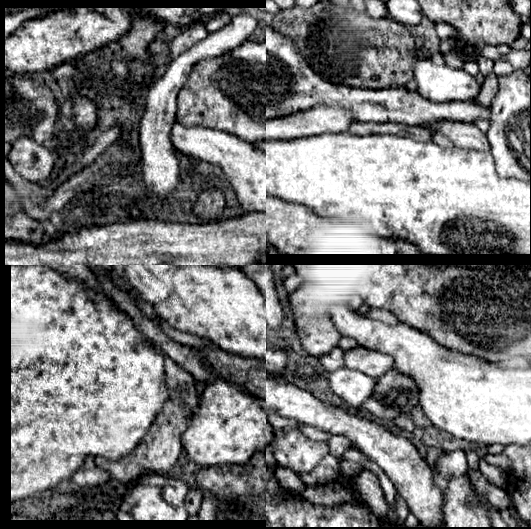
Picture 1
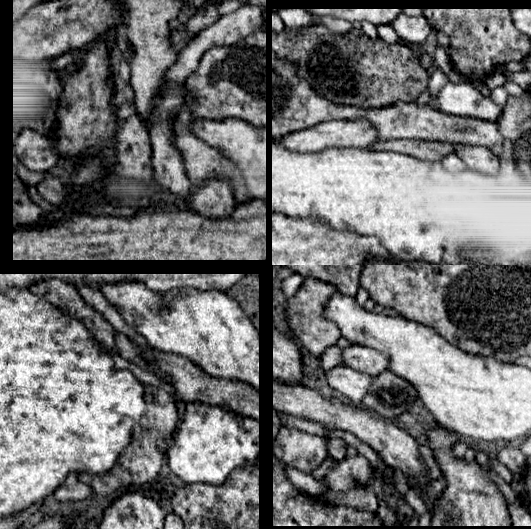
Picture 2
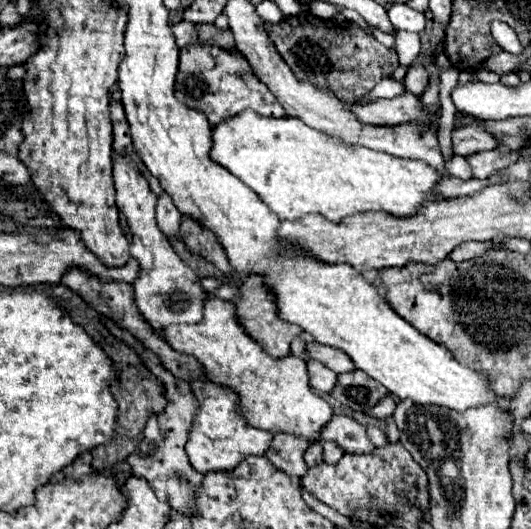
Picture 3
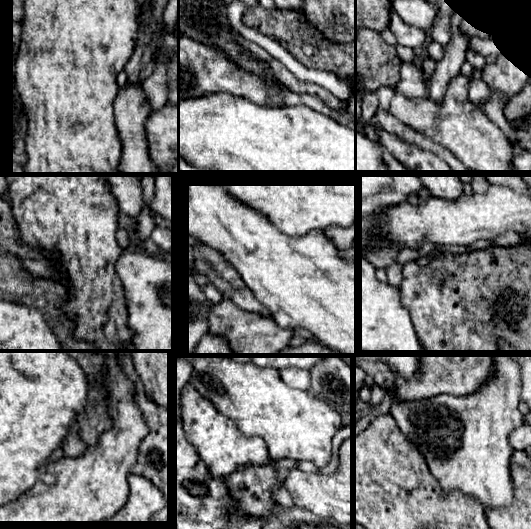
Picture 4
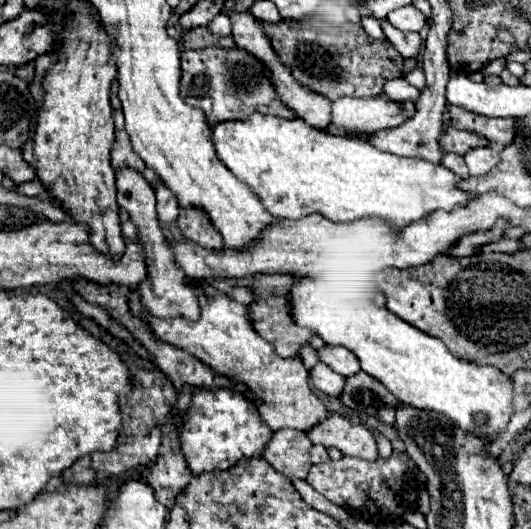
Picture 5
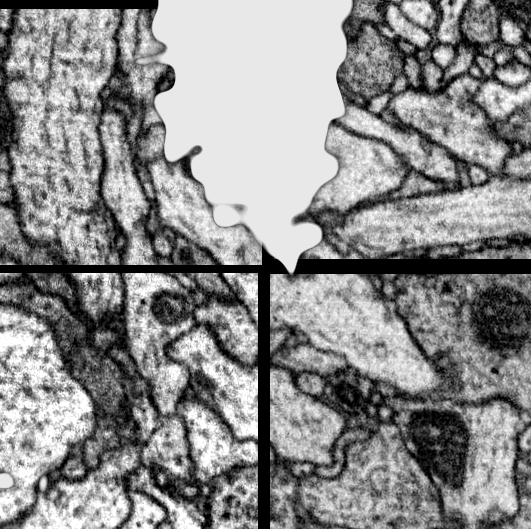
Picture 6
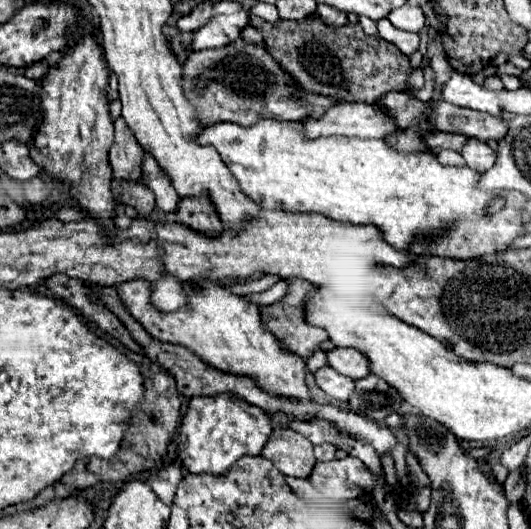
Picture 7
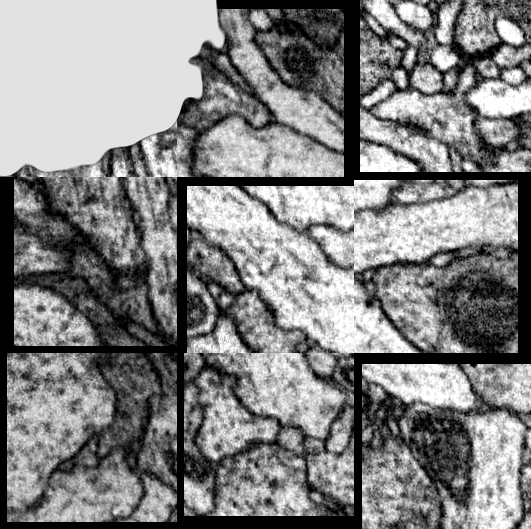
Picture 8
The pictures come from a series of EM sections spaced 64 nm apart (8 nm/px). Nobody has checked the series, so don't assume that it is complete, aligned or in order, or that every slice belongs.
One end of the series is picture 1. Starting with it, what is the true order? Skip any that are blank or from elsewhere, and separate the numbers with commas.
1, 2, 7, 5, 3, 8, 6, 4

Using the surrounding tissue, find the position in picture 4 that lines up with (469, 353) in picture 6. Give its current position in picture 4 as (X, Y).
(472, 340)

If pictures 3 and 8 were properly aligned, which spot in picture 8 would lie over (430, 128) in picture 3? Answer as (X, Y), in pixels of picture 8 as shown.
(436, 124)

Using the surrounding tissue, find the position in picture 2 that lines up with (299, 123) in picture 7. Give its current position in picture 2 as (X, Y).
(305, 131)

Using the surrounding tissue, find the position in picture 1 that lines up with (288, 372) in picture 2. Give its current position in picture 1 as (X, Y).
(281, 374)

